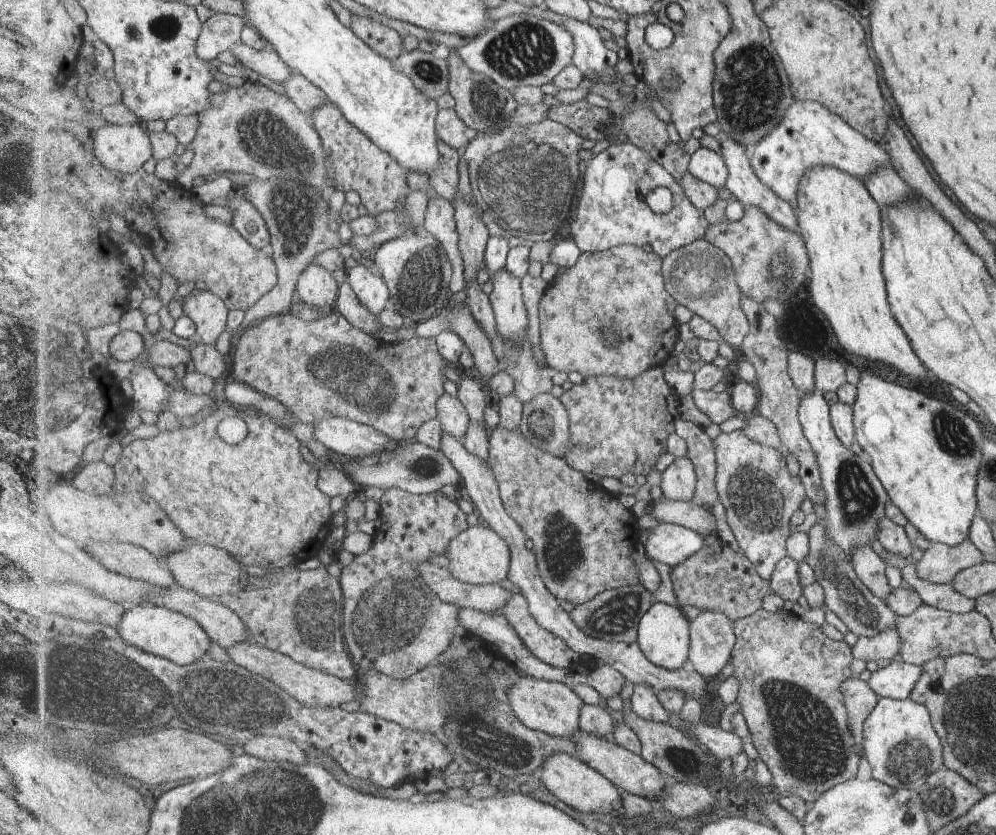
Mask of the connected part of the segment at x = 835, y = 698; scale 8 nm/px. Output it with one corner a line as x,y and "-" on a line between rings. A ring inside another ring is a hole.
762,607
753,614
735,620
734,629
734,649
732,654
732,664
736,670
737,676
741,678
741,692
739,692
738,703
742,707
742,714
746,719
749,734
751,735
751,742
755,746
760,758
766,763
766,766
773,774
772,788
776,788
777,791
783,797
787,796
799,796
805,801
814,802
819,800
827,790
835,788
838,784
843,784
849,780
855,779
857,772
859,772
859,762
864,757
864,748
855,747
855,738
851,734
851,728
849,728
849,716
848,707
845,706
844,686
845,680
853,677
851,672
851,662
853,662
853,654
851,654
851,646
848,646
844,641
836,641
829,638
821,626
813,622
805,622
805,618
799,618
797,614
791,611
780,610
779,612
767,612
-
777,652
809,652
809,654
821,654
821,656
779,656

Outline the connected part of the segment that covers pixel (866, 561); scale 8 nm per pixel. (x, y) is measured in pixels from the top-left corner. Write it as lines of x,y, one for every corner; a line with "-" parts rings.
861,546
853,550
851,556
853,566
863,580
863,584
883,601
883,598
889,596
891,589
885,579
885,565
882,558
871,546

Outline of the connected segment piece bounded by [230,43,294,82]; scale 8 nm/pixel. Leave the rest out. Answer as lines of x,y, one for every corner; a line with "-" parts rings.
235,44
231,52
239,58
243,66
266,76
271,81
285,82
294,70
277,54
277,51
259,51
245,44

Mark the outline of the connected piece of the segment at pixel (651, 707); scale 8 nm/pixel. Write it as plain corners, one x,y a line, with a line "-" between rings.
634,685
634,692
630,698
632,710
645,720
669,723
671,720
670,712
663,708
657,693
655,688
651,688
651,686

